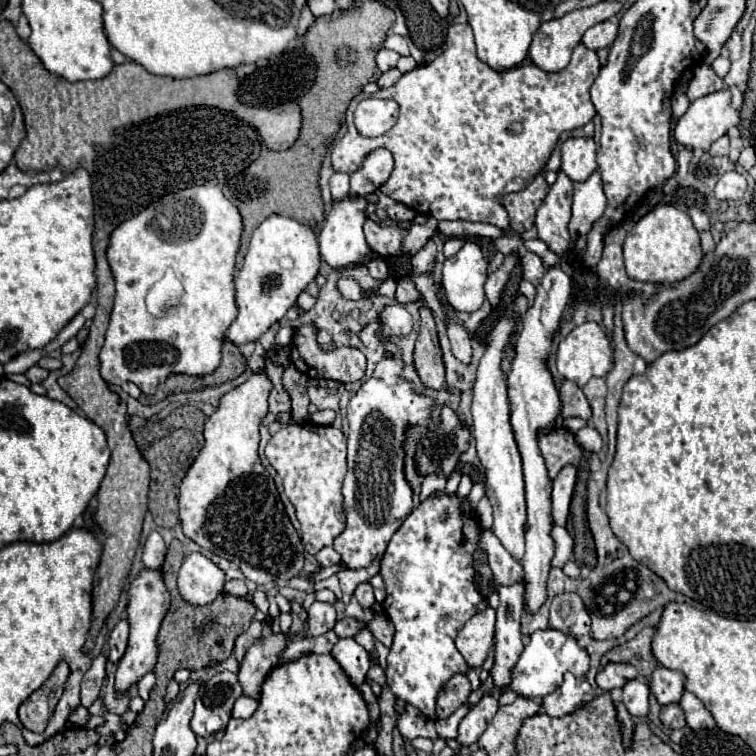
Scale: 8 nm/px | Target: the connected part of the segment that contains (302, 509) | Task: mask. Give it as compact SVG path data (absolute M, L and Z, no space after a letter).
M293 423L277 431L267 447L265 457L271 467L277 471L285 485L285 495L291 499L297 519L301 523L301 539L311 555L315 555L321 547L329 547L333 539L345 527L345 515L341 511L341 481L345 473L347 455L347 439L345 435L331 425L315 425L315 423Z

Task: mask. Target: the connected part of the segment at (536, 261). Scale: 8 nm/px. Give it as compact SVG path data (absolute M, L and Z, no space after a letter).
M527 251L527 253L521 257L521 263L523 263L523 277L525 277L527 281L531 281L533 285L539 285L541 277L545 275L543 261L541 261L535 253Z

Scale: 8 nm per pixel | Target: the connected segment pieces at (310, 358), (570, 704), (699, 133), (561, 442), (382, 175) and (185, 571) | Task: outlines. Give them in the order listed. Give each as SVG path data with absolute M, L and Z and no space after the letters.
M303 325L295 329L291 359L307 377L333 379L339 383L359 381L365 373L365 355L353 347L323 351L317 343L317 329Z
M567 673L563 685L543 697L543 707L549 715L563 717L577 711L579 707L589 703L593 697L595 697L595 691L587 683L587 679L577 679L575 675Z
M725 87L723 91L717 91L717 93L711 93L711 95L705 95L701 99L693 101L691 107L687 109L687 113L675 125L677 143L681 143L681 145L685 145L689 149L709 151L713 141L723 137L729 127L739 123L741 105L743 105L743 93L737 87Z
M563 427L555 429L547 435L541 435L539 447L541 447L541 453L547 463L547 471L549 471L551 479L561 471L563 465L567 465L567 463L577 465L581 459L581 447L577 445L573 433Z
M375 149L369 153L359 171L351 175L351 197L365 197L373 193L393 171L393 155L387 149Z
M191 553L179 569L177 587L189 605L201 607L217 599L217 595L223 591L223 581L225 573L211 559Z

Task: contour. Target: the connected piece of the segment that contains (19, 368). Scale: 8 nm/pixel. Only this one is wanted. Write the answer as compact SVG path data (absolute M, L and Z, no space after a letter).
M40 350L26 351L8 363L4 367L5 374L22 374L29 369L29 367L35 365L40 360Z

